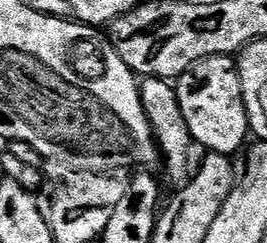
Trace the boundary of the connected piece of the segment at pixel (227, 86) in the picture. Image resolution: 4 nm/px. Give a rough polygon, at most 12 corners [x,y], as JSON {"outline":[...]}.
{"outline":[[232,56],[199,59],[175,88],[191,135],[233,155],[250,136]]}

